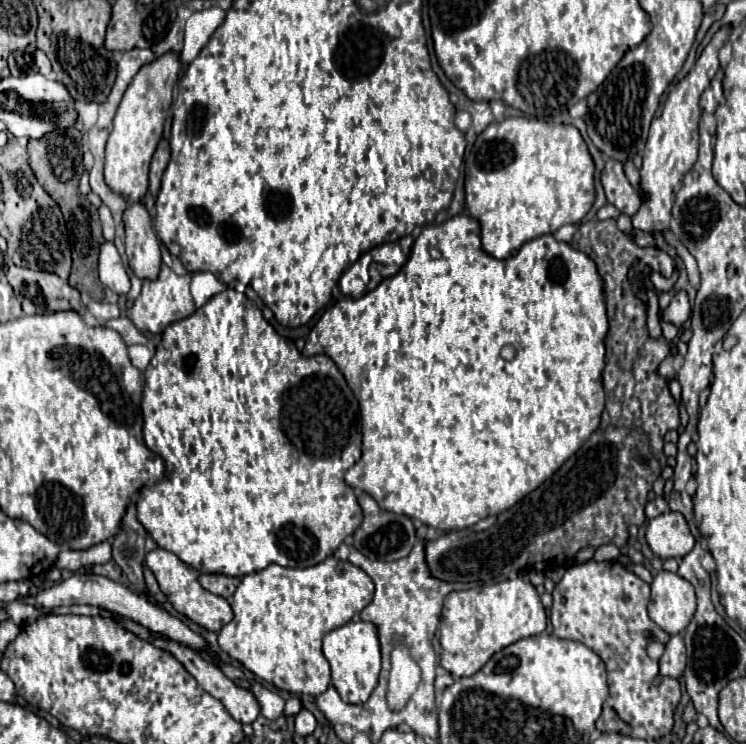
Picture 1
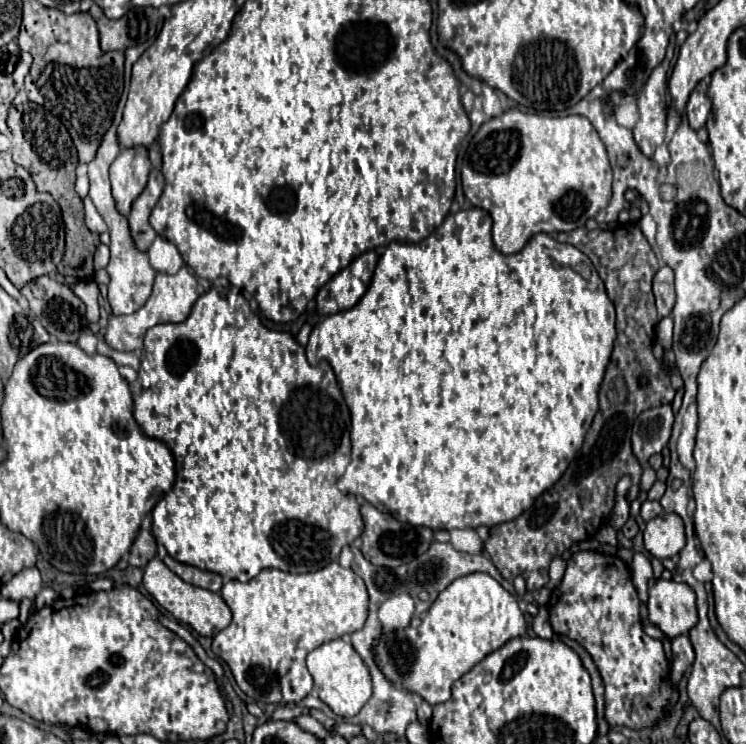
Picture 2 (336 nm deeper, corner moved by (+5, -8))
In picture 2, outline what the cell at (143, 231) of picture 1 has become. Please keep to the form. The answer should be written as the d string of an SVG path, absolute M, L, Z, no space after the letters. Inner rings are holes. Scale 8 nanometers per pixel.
M122 147L114 163L110 165L112 195L118 209L128 215L134 199L146 187L150 173L150 159L146 147Z

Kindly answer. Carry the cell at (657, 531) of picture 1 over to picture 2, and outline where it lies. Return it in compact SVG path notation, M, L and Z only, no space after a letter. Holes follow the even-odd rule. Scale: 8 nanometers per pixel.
M662 513L650 519L643 531L643 542L645 549L658 559L674 557L686 543L682 517L676 513Z

